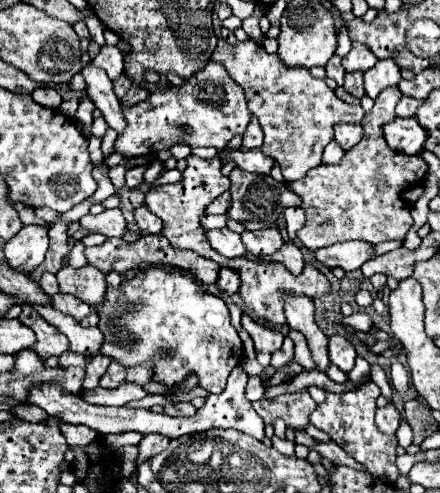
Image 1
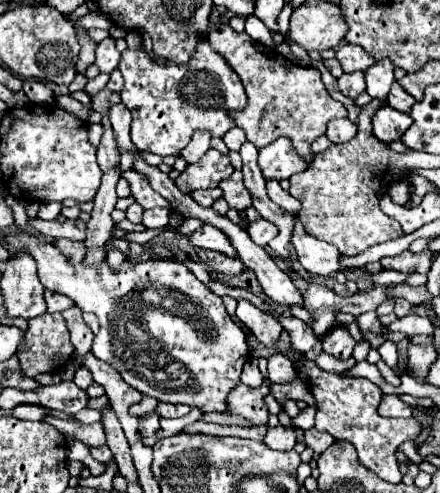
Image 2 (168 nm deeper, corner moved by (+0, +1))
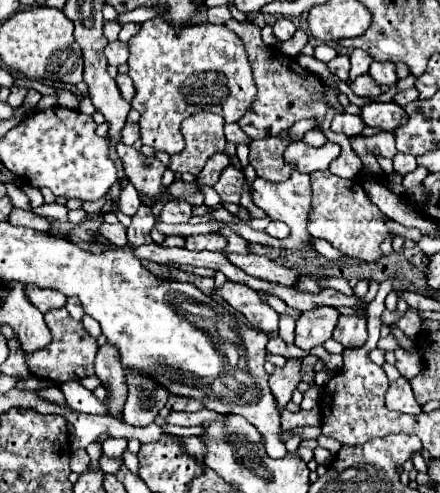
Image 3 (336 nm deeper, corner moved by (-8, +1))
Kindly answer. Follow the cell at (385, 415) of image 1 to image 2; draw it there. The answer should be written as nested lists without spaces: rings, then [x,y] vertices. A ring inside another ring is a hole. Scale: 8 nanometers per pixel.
[[[384,396],[378,406],[378,414],[384,418],[412,418],[412,408],[398,396]]]

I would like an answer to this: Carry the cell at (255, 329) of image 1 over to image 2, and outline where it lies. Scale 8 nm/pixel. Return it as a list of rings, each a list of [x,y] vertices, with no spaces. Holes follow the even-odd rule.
[[[238,300],[236,316],[250,328],[250,332],[258,338],[258,342],[268,348],[272,348],[278,342],[278,338],[284,330],[282,324],[274,316],[262,312],[248,300]]]

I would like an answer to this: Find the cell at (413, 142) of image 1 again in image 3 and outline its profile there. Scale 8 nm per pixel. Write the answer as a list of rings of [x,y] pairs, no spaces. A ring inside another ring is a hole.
[[[368,102],[360,108],[360,118],[366,126],[378,126],[380,130],[392,130],[396,124],[404,124],[406,112],[394,102]]]

